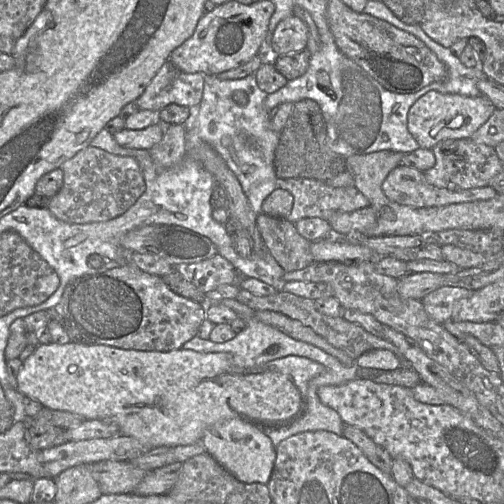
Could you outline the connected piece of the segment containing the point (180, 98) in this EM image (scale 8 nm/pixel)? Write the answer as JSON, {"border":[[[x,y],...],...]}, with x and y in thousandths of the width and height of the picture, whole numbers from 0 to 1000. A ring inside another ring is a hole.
{"border":[[[333,119],[270,202],[278,216],[306,222],[337,206],[373,214],[391,210],[401,198],[405,151],[401,145],[367,145]]]}

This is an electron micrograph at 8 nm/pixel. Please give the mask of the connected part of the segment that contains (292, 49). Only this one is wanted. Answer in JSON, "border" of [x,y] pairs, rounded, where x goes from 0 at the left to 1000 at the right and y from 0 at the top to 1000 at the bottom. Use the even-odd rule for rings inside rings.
{"border":[[[585,30],[573,32],[552,46],[538,77],[538,109],[544,113],[591,105],[607,97],[611,56]]]}

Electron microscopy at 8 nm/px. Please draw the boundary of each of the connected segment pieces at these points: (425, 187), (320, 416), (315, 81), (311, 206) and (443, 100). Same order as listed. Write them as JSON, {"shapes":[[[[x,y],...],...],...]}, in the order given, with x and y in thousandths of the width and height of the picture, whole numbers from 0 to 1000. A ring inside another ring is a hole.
{"shapes":[[[[800,325],[770,345],[758,377],[778,401],[831,413],[960,399],[986,387],[972,369],[909,379],[871,373],[849,363],[839,341]]],[[[617,754],[611,768],[605,813],[597,827],[575,849],[540,855],[536,865],[544,885],[550,889],[562,869],[587,855],[645,853],[669,863],[681,863],[683,843],[685,839],[675,823],[635,796]]],[[[611,143],[599,151],[579,157],[565,171],[540,187],[532,187],[524,202],[528,218],[534,222],[548,210],[565,204],[587,204],[601,196],[631,200],[637,194],[637,171],[633,169],[631,143],[621,145],[621,153],[607,153]]],[[[611,353],[552,355],[550,365],[581,389],[579,417],[565,433],[581,444],[617,431],[653,440],[667,425],[732,411],[730,395],[704,371],[659,371]]],[[[855,179],[812,216],[808,254],[835,294],[855,296],[873,280],[933,274],[978,226],[984,212],[958,188],[931,192]]]]}

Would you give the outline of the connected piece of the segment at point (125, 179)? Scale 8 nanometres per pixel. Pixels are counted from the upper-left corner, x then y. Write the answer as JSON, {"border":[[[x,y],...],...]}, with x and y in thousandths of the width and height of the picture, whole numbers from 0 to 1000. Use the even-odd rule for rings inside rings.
{"border":[[[183,290],[163,296],[129,319],[119,335],[125,339],[125,367],[115,383],[99,393],[93,415],[113,435],[139,444],[206,440],[230,433],[250,421],[290,375],[284,345],[266,313],[220,306]]]}

